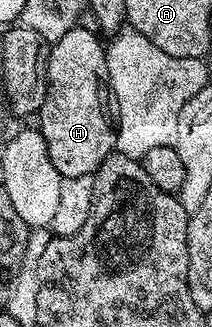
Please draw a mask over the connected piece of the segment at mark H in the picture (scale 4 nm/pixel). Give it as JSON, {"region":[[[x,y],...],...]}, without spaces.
{"region":[[[83,24],[76,25],[74,29],[65,32],[65,36],[50,43],[47,56],[47,95],[45,104],[39,109],[39,131],[44,136],[49,158],[62,179],[94,174],[110,154],[116,153],[117,118],[113,113],[107,52],[104,43],[99,43],[100,35],[94,29],[91,30],[86,30]]]}

